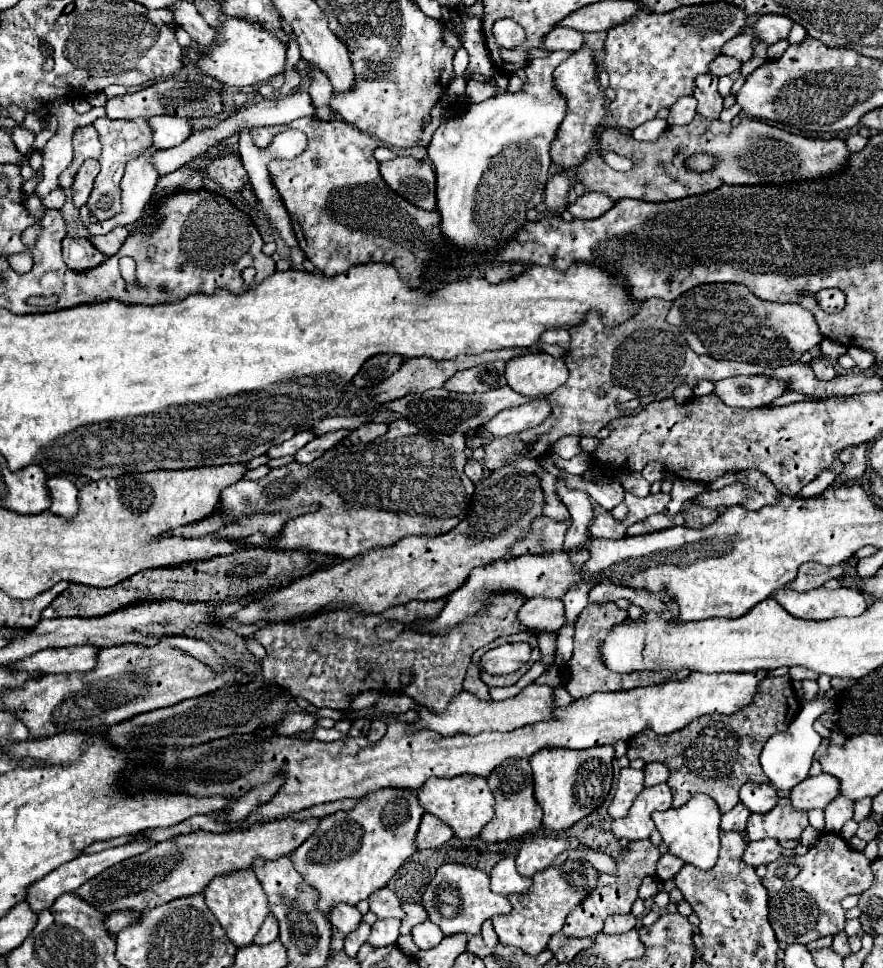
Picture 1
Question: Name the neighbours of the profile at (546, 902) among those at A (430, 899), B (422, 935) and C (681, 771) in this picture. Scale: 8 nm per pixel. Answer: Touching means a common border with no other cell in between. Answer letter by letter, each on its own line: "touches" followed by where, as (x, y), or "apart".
A: touches (506, 913)
B: apart
C: apart

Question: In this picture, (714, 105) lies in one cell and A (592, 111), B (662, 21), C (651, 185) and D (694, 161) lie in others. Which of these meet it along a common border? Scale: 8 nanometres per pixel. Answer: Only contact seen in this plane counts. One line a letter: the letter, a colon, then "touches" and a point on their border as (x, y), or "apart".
A: apart
B: touches (696, 79)
C: touches (706, 117)
D: apart

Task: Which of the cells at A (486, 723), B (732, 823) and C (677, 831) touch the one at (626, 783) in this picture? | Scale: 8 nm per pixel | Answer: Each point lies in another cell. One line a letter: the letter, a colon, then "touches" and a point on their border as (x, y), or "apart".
A: apart
B: apart
C: apart

